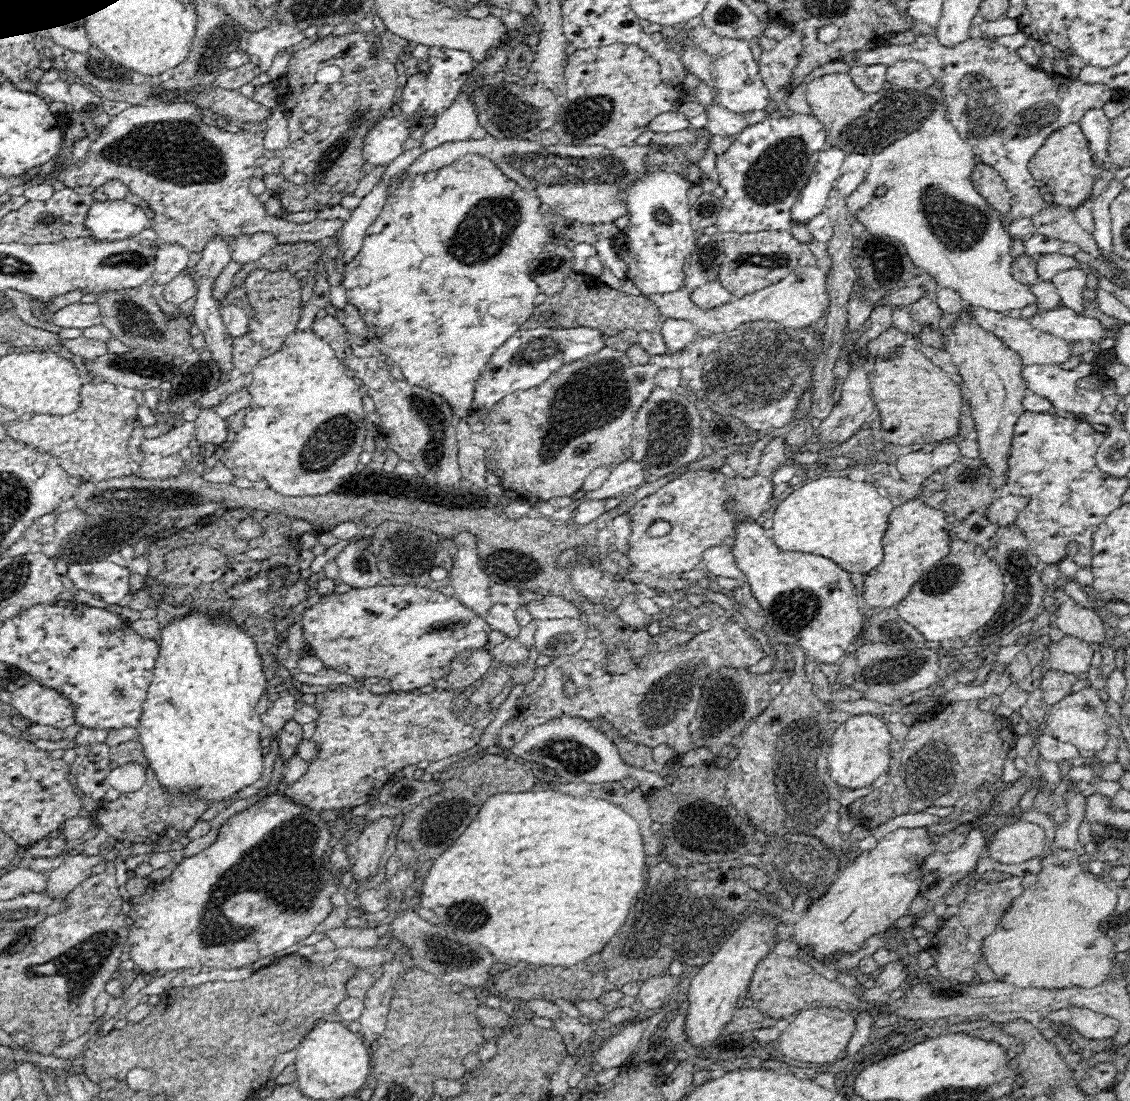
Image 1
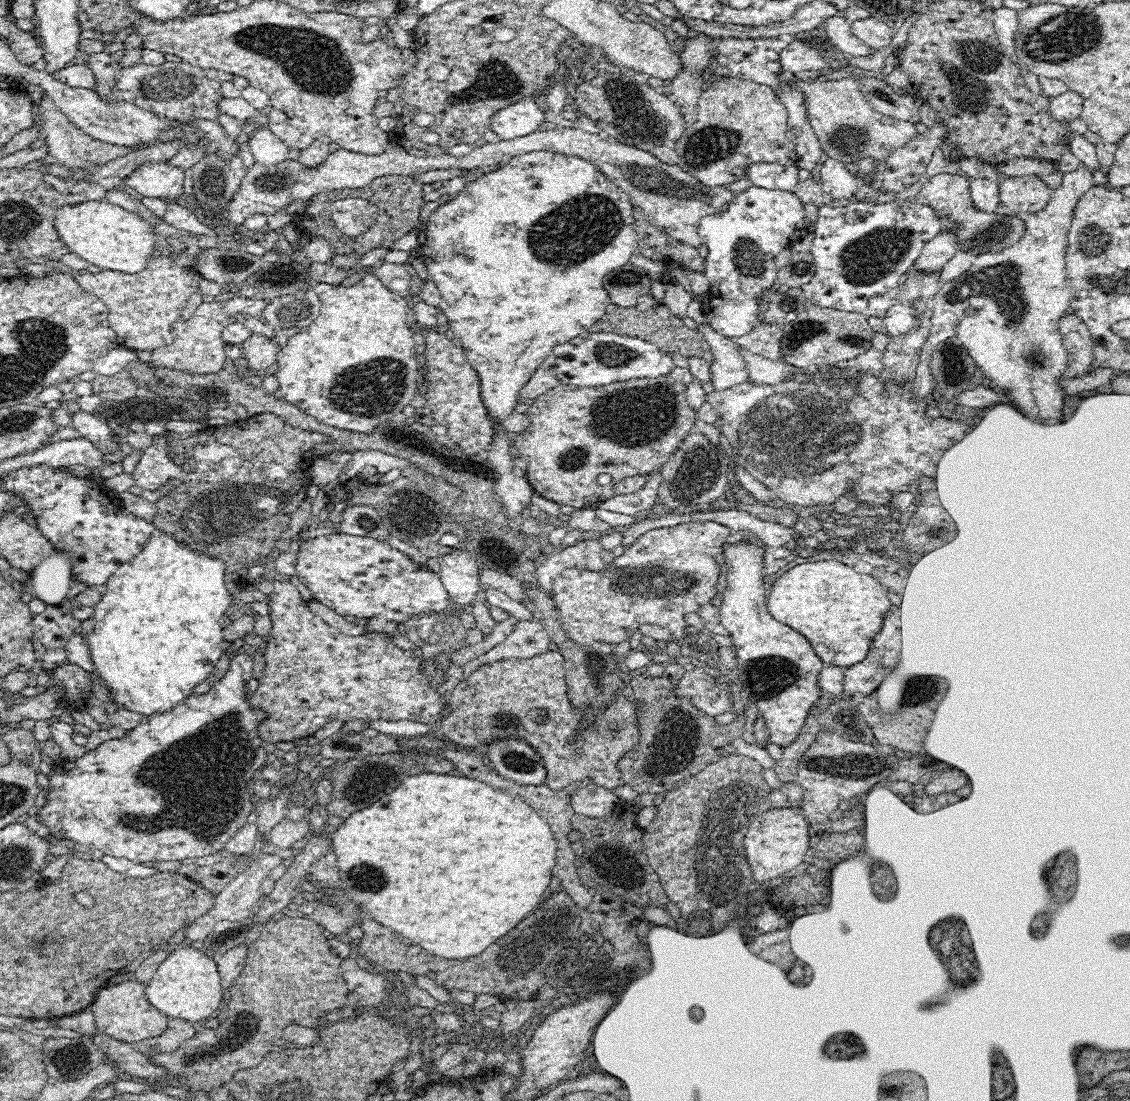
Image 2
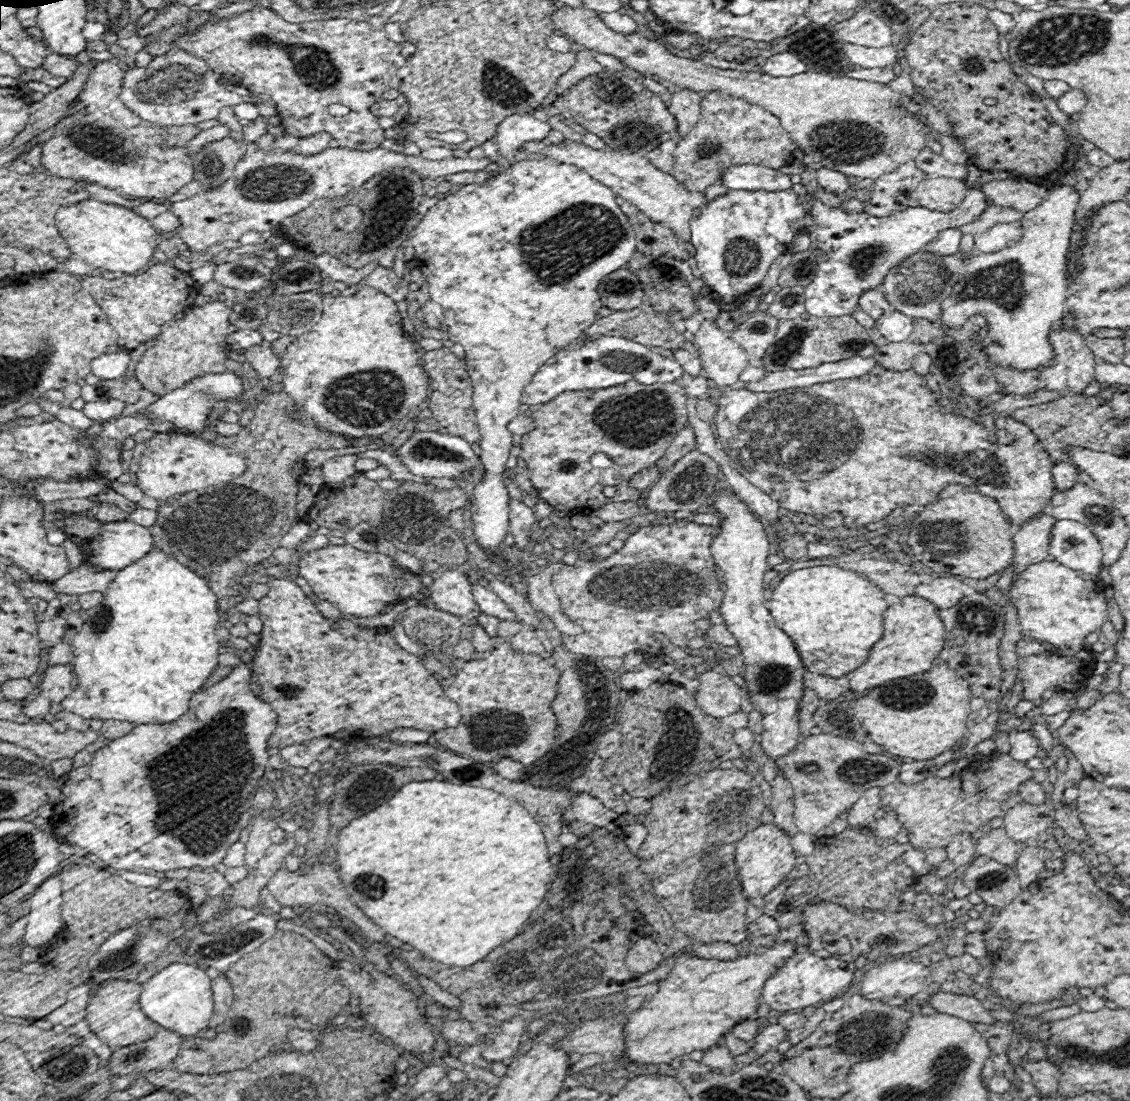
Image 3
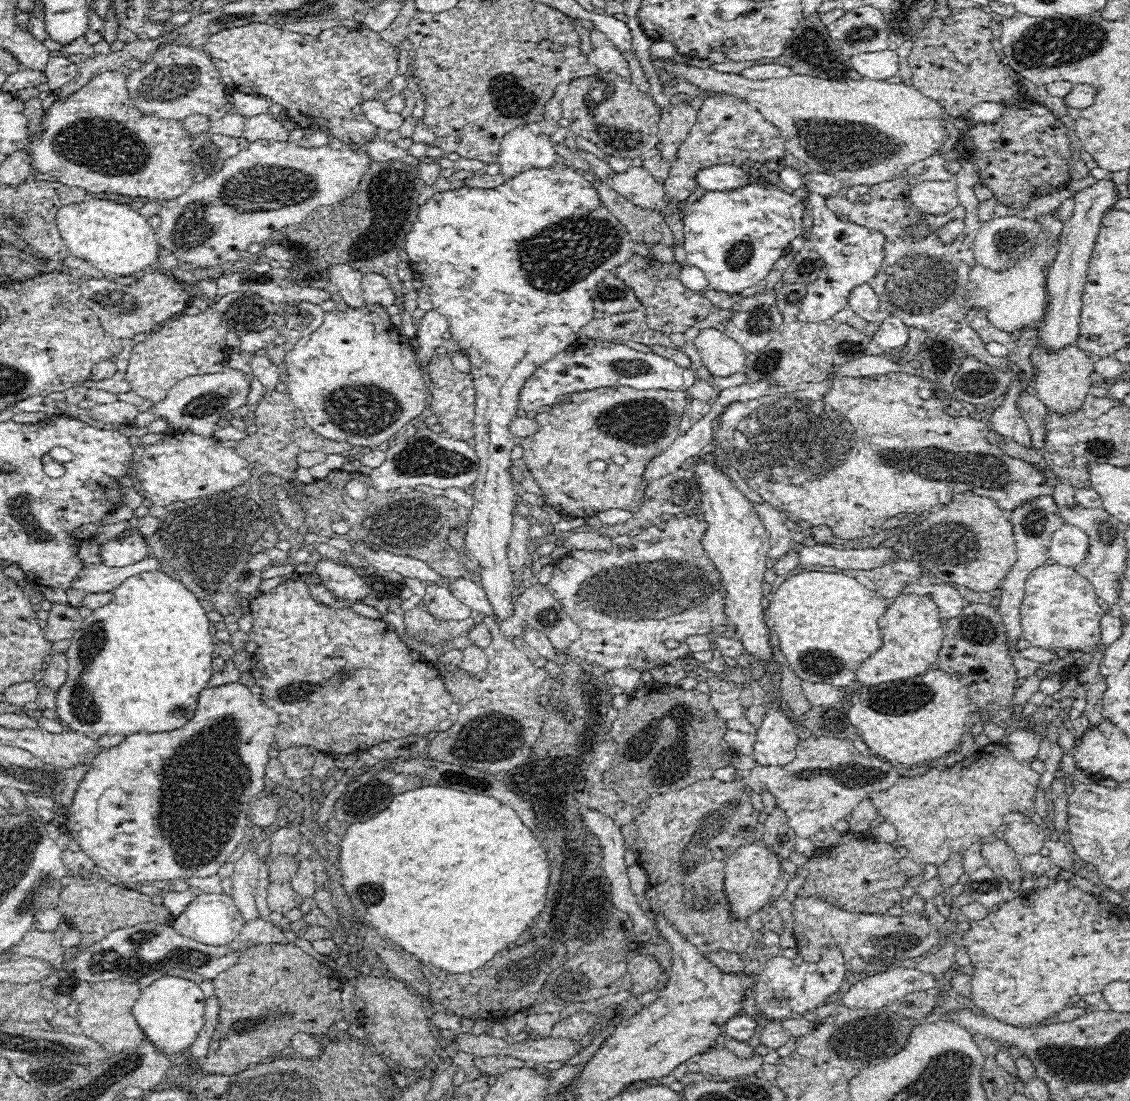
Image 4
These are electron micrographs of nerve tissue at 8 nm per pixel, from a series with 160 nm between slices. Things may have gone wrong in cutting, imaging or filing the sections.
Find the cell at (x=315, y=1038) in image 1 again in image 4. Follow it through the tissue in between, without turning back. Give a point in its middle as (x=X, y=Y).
(x=171, y=1011)

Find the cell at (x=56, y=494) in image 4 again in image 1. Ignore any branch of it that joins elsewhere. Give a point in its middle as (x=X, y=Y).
(x=41, y=705)

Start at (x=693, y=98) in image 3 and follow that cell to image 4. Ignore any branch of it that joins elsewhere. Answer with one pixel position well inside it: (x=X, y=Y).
(x=684, y=116)

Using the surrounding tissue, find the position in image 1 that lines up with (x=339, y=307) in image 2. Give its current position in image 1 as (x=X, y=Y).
(x=278, y=383)

